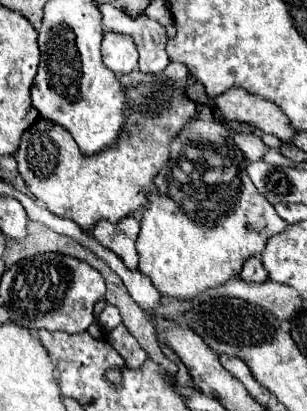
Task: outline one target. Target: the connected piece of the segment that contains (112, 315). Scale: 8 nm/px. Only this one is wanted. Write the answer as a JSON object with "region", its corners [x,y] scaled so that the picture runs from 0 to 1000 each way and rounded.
{"region":[[[349,740],[342,754],[316,769],[316,783],[329,788],[329,798],[336,798],[342,808],[362,808],[375,793],[394,788],[394,764],[388,764],[388,754],[381,754],[375,745]]]}

